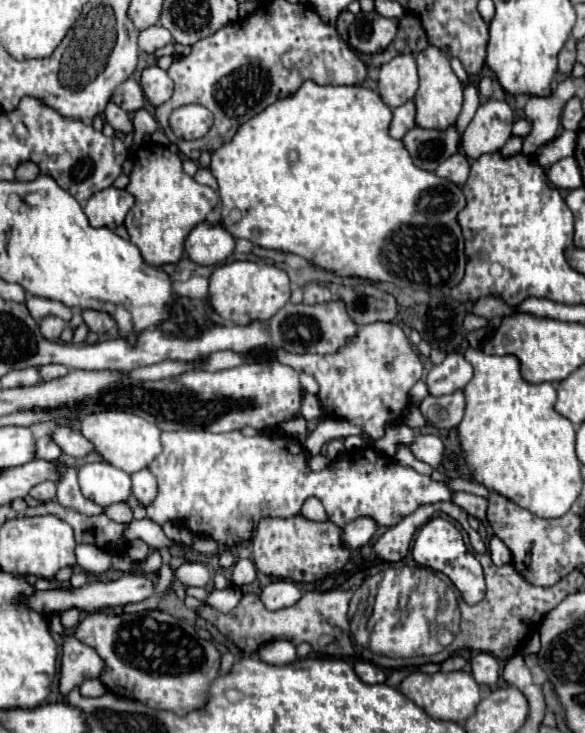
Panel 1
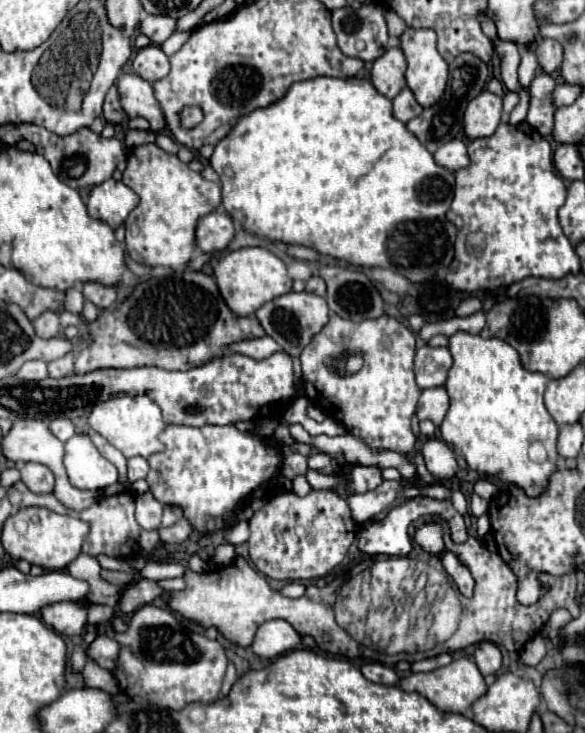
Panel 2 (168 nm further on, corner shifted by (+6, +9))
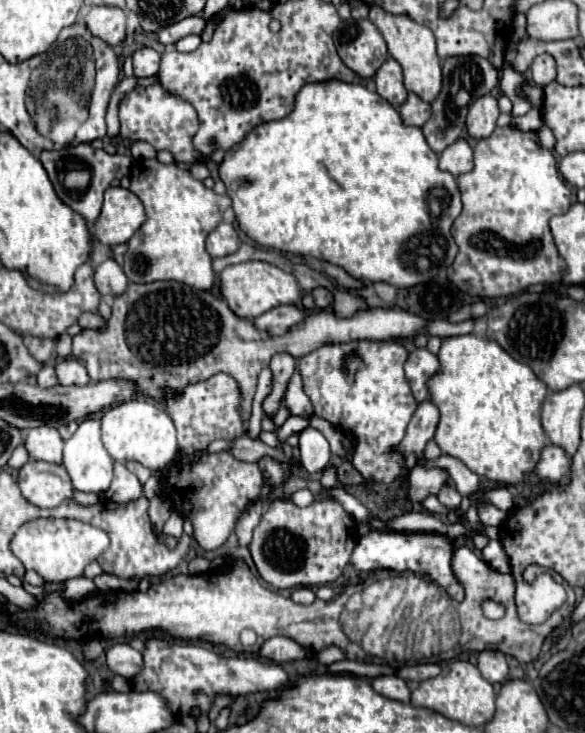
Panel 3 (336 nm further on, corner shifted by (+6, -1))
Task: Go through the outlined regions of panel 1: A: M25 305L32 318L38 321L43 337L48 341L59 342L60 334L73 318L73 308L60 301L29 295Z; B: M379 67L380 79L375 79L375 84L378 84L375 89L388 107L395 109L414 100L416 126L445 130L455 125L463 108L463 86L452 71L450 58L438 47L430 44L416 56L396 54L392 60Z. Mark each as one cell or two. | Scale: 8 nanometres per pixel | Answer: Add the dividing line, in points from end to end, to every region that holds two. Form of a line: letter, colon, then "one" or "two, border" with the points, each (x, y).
A: two, border (38, 321), (43, 316), (51, 314), (57, 315), (67, 324)
B: two, border (415, 56), (418, 85), (412, 97), (413, 99)

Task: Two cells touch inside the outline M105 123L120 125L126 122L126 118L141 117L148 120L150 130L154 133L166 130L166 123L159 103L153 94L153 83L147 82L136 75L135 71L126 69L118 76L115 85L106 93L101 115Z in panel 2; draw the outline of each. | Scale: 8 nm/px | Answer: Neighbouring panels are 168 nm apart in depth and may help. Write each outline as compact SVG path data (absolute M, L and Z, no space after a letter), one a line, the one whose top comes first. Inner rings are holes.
M126 69L118 76L115 85L127 118L145 118L154 133L166 130L164 115L153 94L153 83L143 80L135 71Z
M116 85L111 86L110 90L106 93L101 117L103 117L105 123L113 125L120 125L126 122L127 114L124 113L121 106Z

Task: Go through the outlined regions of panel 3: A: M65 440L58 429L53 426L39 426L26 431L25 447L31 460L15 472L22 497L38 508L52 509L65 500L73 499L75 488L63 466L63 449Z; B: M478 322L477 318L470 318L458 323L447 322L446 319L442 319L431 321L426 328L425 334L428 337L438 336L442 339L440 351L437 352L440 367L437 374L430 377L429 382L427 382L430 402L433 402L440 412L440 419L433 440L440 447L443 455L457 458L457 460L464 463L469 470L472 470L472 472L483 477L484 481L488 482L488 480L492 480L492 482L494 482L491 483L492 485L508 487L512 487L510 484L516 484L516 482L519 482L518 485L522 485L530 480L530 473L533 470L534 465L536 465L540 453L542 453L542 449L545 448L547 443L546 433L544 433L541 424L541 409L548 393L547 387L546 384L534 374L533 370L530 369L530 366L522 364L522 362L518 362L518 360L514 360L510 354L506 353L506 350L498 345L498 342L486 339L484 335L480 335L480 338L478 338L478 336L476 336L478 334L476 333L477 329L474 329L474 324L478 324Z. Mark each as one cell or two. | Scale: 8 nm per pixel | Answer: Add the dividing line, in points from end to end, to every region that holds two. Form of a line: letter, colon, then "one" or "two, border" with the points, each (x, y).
A: two, border (31, 459), (41, 459), (55, 464), (62, 463)
B: two, border (475, 332), (450, 335), (442, 339)

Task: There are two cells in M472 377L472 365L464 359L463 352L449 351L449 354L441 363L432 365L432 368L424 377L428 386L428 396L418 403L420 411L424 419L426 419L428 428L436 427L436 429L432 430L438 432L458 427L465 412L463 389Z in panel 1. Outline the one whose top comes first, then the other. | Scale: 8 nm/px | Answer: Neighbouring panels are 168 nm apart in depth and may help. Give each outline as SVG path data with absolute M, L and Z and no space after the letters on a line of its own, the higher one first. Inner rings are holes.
M454 350L449 351L441 363L432 365L424 380L428 386L428 394L442 397L463 390L472 377L471 363L464 359L463 352Z
M463 390L455 391L450 395L433 397L428 394L426 398L418 403L428 428L436 432L450 430L458 427L465 412L465 397Z

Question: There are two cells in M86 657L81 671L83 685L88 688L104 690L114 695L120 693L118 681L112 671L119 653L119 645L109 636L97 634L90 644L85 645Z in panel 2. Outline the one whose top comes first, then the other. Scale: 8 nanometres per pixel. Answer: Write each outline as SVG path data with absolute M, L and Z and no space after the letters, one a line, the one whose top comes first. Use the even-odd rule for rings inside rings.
M97 634L90 644L85 645L86 657L94 660L98 666L113 670L119 653L119 645L109 636Z
M90 658L85 659L84 669L81 673L85 687L104 690L104 692L108 692L111 696L120 693L118 681L114 678L112 671L101 668L94 660Z

